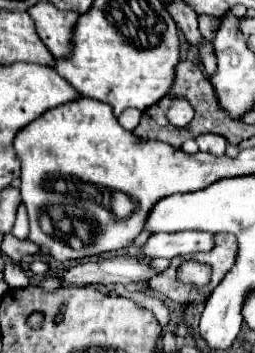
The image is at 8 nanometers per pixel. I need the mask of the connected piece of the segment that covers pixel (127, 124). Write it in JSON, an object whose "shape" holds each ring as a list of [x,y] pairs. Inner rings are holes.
{"shape":[[[129,108],[119,116],[119,124],[127,130],[135,130],[135,126],[139,124],[139,118],[141,118],[141,112],[137,112],[135,108]]]}

